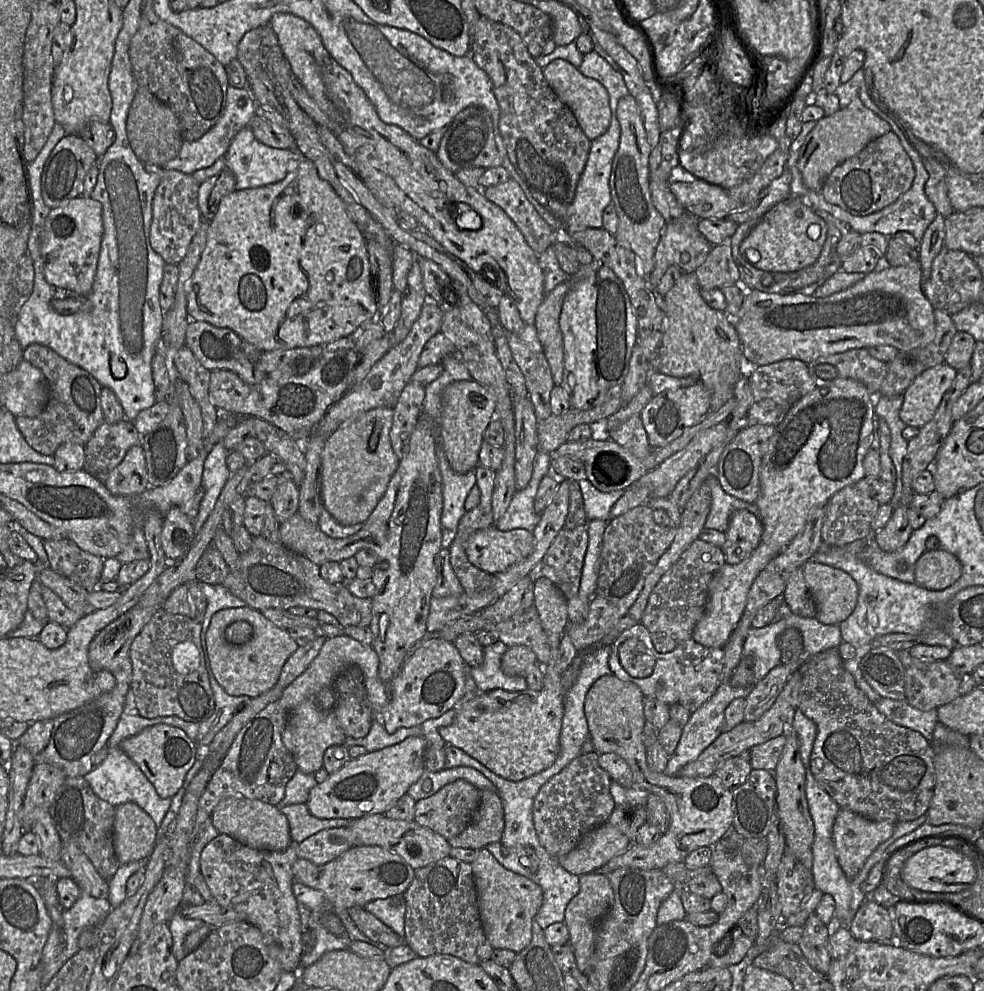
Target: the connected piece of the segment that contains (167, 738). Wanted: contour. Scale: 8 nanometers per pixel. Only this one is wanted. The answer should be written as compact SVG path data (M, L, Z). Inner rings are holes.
M166 724L147 727L120 744L122 751L138 765L163 799L172 798L183 786L185 776L196 760L197 747L183 730Z

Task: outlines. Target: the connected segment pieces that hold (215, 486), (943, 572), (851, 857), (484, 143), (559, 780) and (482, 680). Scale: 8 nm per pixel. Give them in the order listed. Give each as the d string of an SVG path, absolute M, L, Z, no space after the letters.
M220 442L211 448L205 459L201 480L204 495L199 506L198 514L193 521L193 528L196 535L200 532L212 513L215 503L232 473L226 465L227 454L227 449Z
M944 550L926 551L915 564L915 583L928 590L944 590L962 574L958 558Z
M847 809L839 810L833 825L832 838L838 863L849 880L858 875L867 858L892 836L894 829L893 823L873 821Z
M471 105L460 111L448 124L436 151L439 161L452 173L469 167L491 168L502 165L496 147L491 116L482 106Z
M597 753L582 754L553 776L538 792L533 822L541 845L558 859L571 852L592 829L608 822L616 808L610 793L612 780L598 763Z
M499 639L495 643L483 648L484 659L481 665L468 669L479 693L486 693L495 689L509 692L524 692L528 685L524 677L507 676L501 669L501 659L507 646Z

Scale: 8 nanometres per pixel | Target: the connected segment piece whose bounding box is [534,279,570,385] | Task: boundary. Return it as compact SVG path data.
M568 279L545 294L535 315L535 326L555 385L561 385L564 370L563 334L559 326L562 304L570 288Z

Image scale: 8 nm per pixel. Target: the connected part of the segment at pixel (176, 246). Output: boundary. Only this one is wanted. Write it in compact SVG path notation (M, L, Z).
M143 163L143 166L148 173L157 173L160 176L160 183L152 203L150 244L165 263L178 265L185 257L193 237L201 226L202 216L198 206L200 183L191 174L178 170L166 170L162 166L148 163Z

